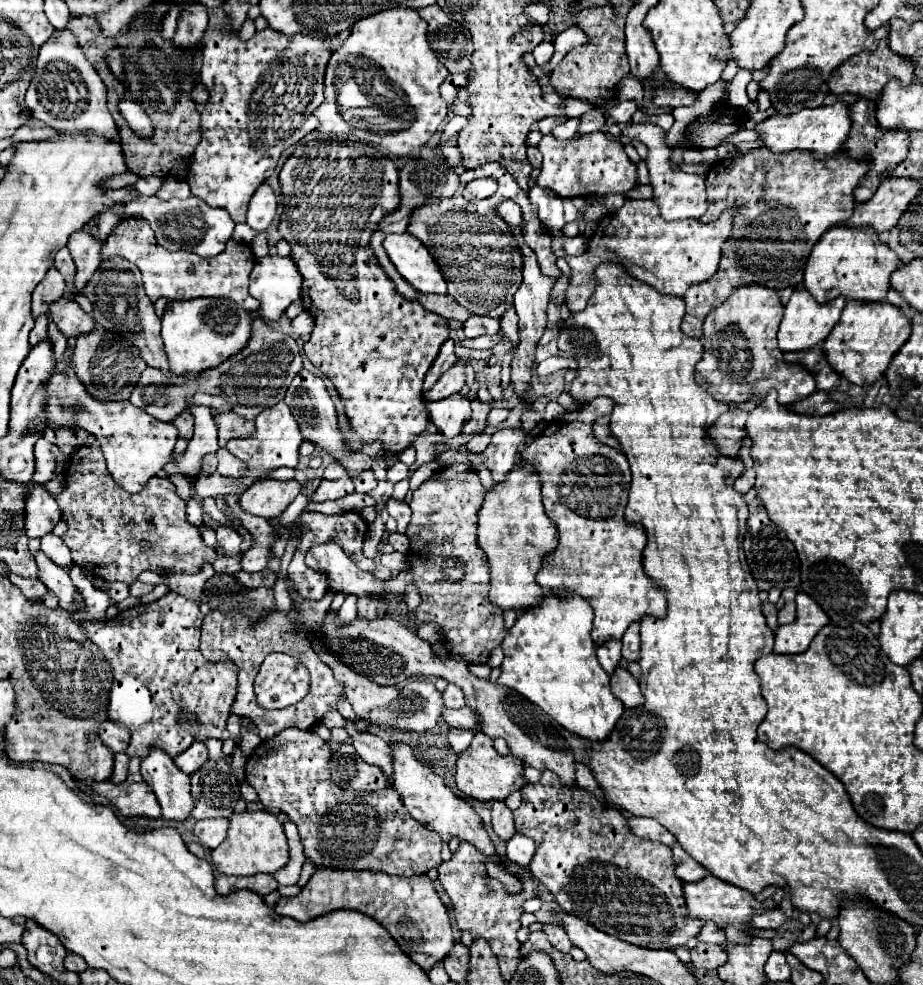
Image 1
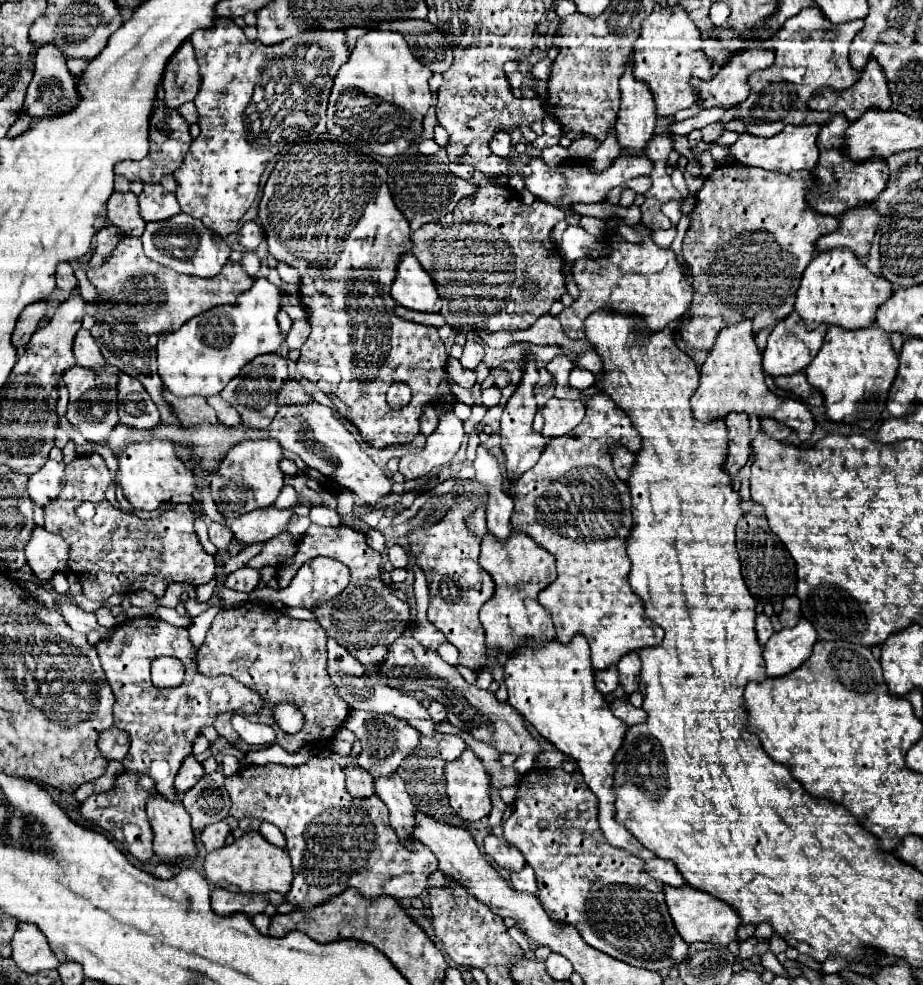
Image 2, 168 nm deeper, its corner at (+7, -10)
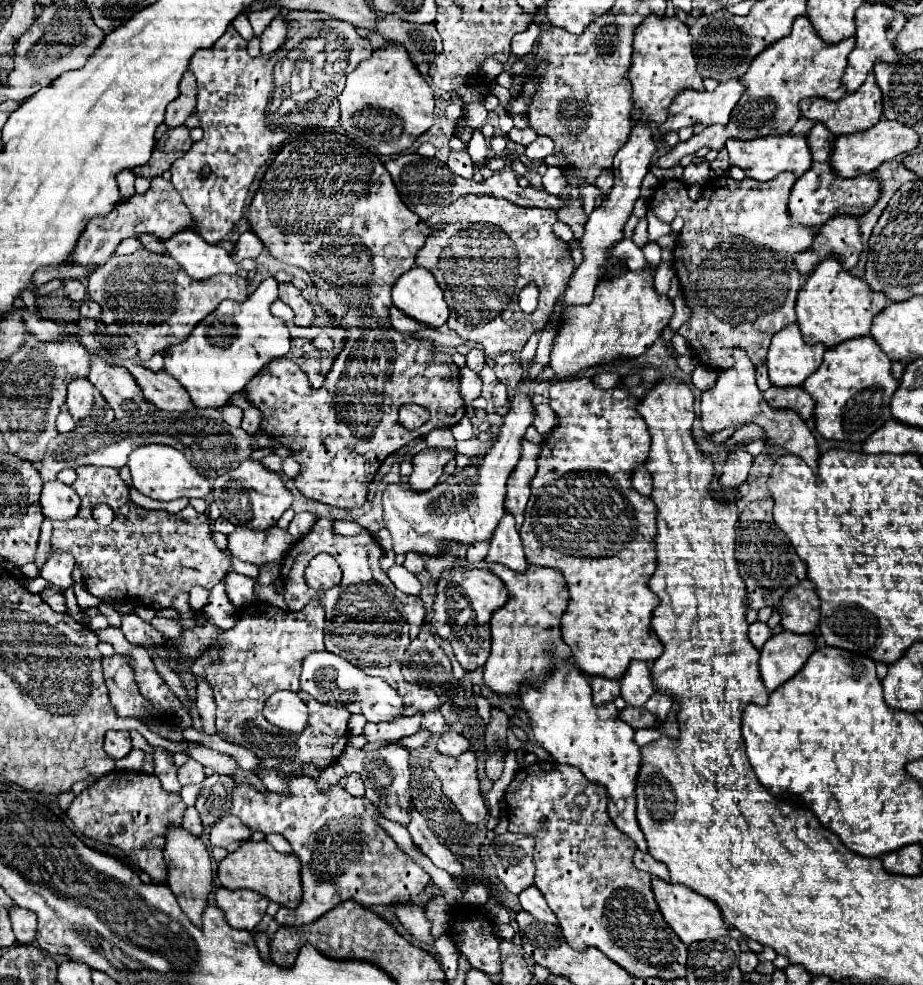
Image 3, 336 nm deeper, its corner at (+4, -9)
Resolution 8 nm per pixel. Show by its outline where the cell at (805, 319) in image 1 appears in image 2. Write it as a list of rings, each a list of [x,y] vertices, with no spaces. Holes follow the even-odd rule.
[[[791,312],[769,334],[767,348],[763,352],[763,370],[767,374],[771,374],[771,376],[791,376],[791,374],[803,372],[811,364],[811,360],[817,356],[817,352],[819,352],[819,348],[823,344],[825,332],[827,332],[827,326],[825,324],[821,324],[813,332],[807,332],[805,330],[805,322],[797,316],[797,312]]]

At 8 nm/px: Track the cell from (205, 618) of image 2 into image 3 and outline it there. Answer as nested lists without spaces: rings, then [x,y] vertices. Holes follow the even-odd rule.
[[[196,677],[196,707],[198,707],[198,715],[202,717],[202,725],[206,733],[216,733],[214,729],[214,711],[216,711],[216,703],[214,703],[214,695],[212,695],[212,687],[208,687],[204,677]]]

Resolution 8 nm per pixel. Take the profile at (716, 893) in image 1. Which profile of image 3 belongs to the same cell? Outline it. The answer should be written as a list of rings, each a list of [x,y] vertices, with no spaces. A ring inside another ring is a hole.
[[[656,877],[652,879],[652,891],[656,895],[656,901],[658,901],[658,907],[664,915],[664,919],[676,931],[676,935],[682,939],[684,945],[690,945],[690,943],[702,941],[702,939],[728,937],[730,927],[724,923],[724,917],[720,915],[720,907],[716,907],[716,903],[712,903],[710,899],[704,899],[702,895],[698,895],[696,891],[692,891],[688,887],[672,885],[672,883],[666,883]]]

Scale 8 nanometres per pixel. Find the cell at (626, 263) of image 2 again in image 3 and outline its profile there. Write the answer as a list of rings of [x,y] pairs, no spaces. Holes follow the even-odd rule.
[[[654,269],[626,271],[618,277],[602,277],[596,285],[594,299],[588,305],[568,307],[564,323],[556,331],[556,343],[550,351],[550,367],[564,379],[580,369],[608,363],[618,357],[638,357],[646,353],[664,327],[674,317],[674,305],[668,295],[660,295],[654,287]]]

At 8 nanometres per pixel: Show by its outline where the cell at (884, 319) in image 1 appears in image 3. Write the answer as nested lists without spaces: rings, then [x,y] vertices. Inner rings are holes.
[[[868,337],[860,339],[850,339],[840,343],[840,347],[830,347],[824,353],[824,363],[820,365],[820,371],[816,375],[808,377],[808,383],[804,383],[804,391],[810,393],[816,401],[814,417],[816,417],[816,429],[822,437],[826,439],[836,439],[836,441],[848,441],[848,443],[864,443],[868,435],[872,435],[876,429],[880,429],[890,417],[890,399],[896,391],[900,381],[892,375],[892,361],[880,347],[876,347],[876,341]]]

